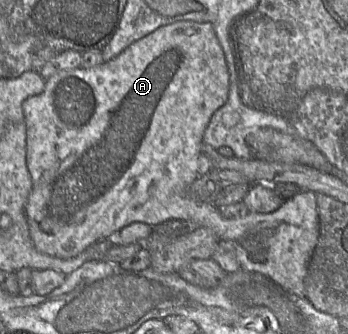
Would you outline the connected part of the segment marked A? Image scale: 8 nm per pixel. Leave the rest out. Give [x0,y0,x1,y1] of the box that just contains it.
[22,21,319,298]

